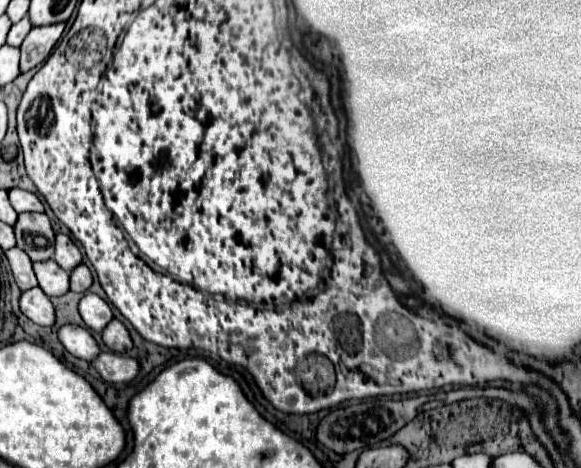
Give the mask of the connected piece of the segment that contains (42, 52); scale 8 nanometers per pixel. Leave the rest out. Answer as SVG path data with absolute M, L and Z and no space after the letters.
M52 23L52 25L44 25L44 27L34 27L32 33L26 37L26 41L20 47L22 49L20 71L26 73L28 69L42 65L50 57L56 43L60 41L64 29L66 29L66 23Z

